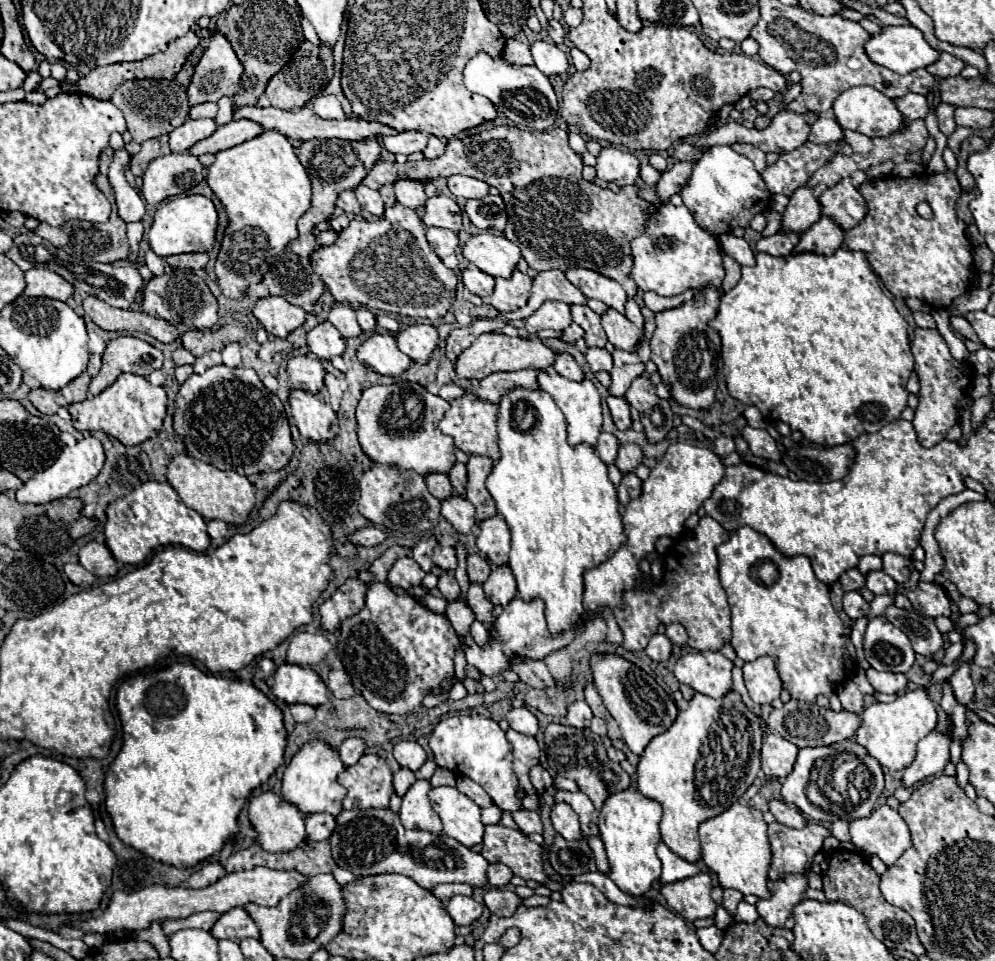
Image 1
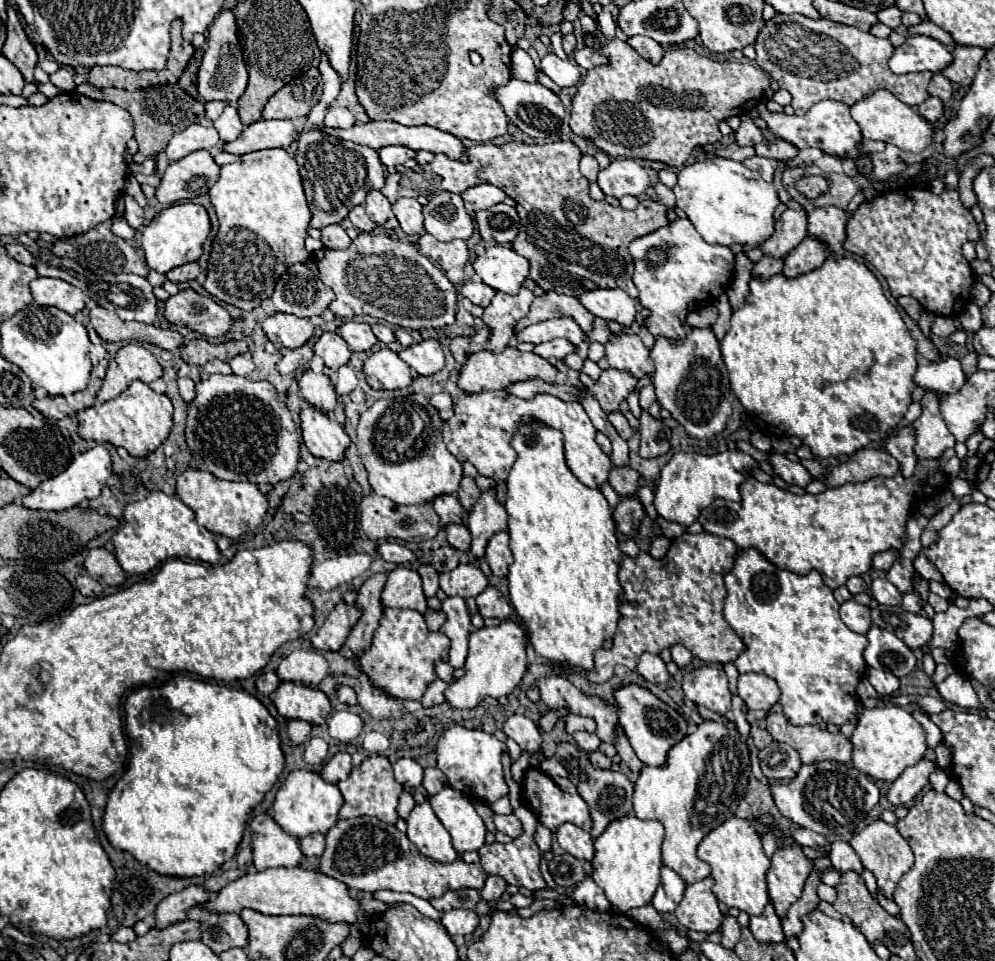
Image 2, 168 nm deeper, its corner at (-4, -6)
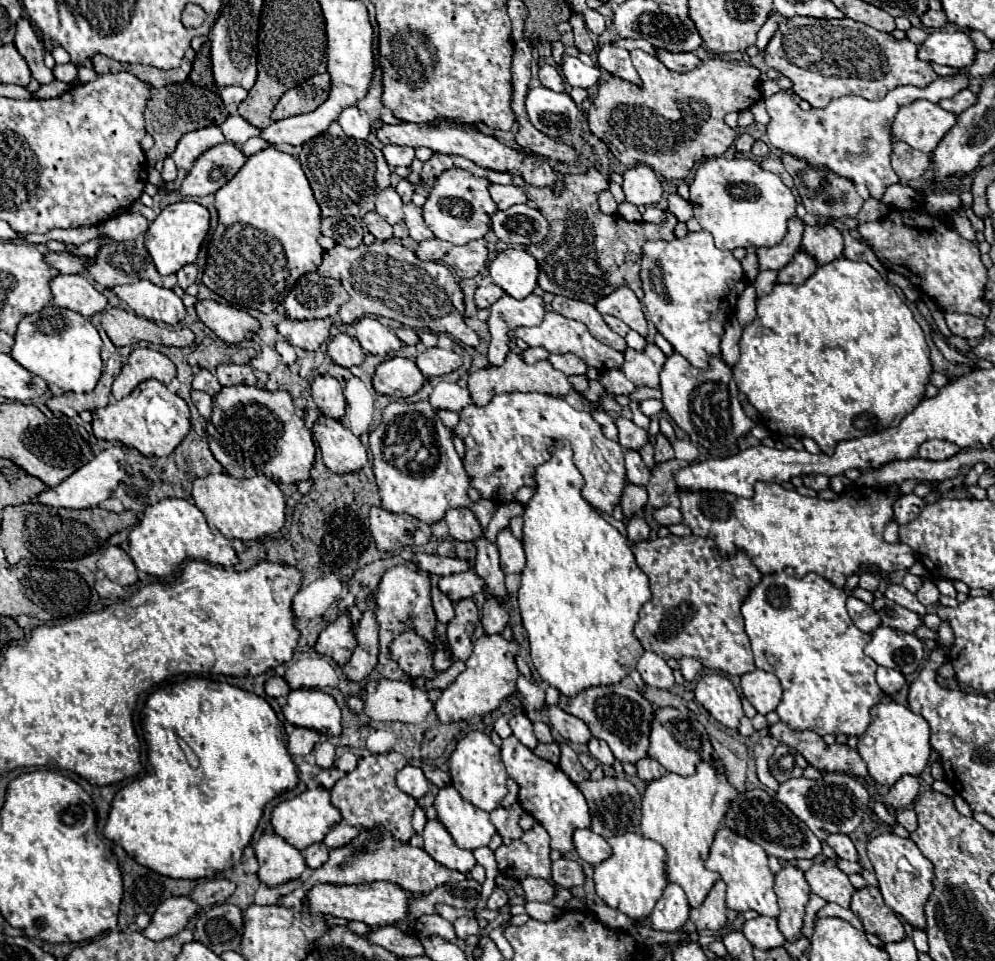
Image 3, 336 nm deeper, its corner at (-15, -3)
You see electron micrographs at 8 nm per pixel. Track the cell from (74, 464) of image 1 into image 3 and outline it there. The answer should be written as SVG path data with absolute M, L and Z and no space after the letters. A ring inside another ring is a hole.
M113 445L99 455L95 455L89 463L85 463L81 469L77 469L71 477L61 481L57 487L51 487L43 493L39 493L39 503L49 505L49 507L69 507L69 509L89 509L97 507L101 501L109 499L119 481L125 475L125 455L123 449Z

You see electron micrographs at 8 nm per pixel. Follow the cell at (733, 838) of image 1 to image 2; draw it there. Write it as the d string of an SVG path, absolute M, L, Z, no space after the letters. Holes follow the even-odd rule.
M730 818L718 828L714 828L698 846L698 858L708 862L712 868L714 878L714 894L720 902L724 902L728 908L738 908L750 916L760 916L764 906L770 902L768 888L766 888L766 872L770 866L770 860L764 856L762 840L758 836L756 826L752 826L752 820L740 820Z

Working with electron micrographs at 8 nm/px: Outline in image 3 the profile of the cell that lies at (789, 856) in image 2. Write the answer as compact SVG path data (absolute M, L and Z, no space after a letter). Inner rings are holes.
M787 863L775 875L775 893L777 893L777 903L781 907L779 929L787 941L793 941L801 933L805 905L811 895L805 873L797 869L793 863Z

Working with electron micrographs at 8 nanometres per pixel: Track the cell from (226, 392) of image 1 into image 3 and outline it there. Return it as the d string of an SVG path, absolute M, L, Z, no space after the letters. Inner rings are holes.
M239 383L239 387L223 387L213 395L213 413L207 423L207 441L213 457L223 465L225 473L235 479L265 475L275 483L299 483L309 479L309 471L315 461L313 435L297 415L291 395L283 389L267 391L257 385L243 387L243 383Z

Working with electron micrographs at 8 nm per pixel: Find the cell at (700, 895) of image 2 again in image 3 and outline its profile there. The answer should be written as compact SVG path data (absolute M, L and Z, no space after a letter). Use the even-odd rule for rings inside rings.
M719 879L705 901L699 907L693 907L689 919L695 923L697 931L717 931L727 923L727 905L725 905L725 889L727 885Z

